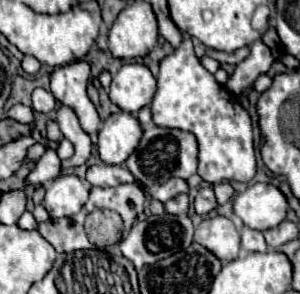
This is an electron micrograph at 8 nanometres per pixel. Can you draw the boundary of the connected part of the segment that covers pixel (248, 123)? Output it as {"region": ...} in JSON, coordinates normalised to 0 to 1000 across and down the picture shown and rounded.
{"region":[[[620,122],[567,190],[553,190],[533,211],[533,252],[527,252],[527,306],[513,320],[513,340],[500,354],[507,401],[520,429],[560,429],[560,435],[600,435],[627,442],[660,469],[667,497],[667,558],[660,592],[673,612],[700,626],[727,626],[740,612],[753,619],[833,619],[853,592],[853,531],[847,531],[847,483],[840,483],[840,408],[827,381],[760,320],[747,293],[733,293],[713,259],[667,218],[667,204],[647,184],[640,136]]]}

